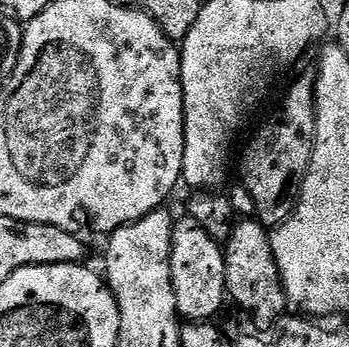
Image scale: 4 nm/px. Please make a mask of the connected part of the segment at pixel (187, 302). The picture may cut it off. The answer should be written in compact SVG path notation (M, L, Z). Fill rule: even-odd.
M177 220L172 231L172 286L177 314L185 322L211 322L212 316L226 305L226 267L221 242L210 239L198 223Z

